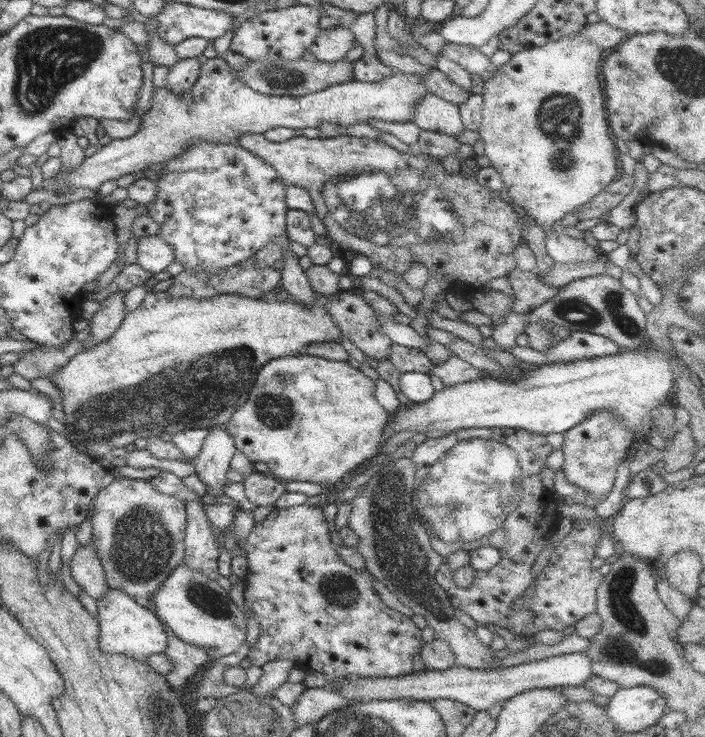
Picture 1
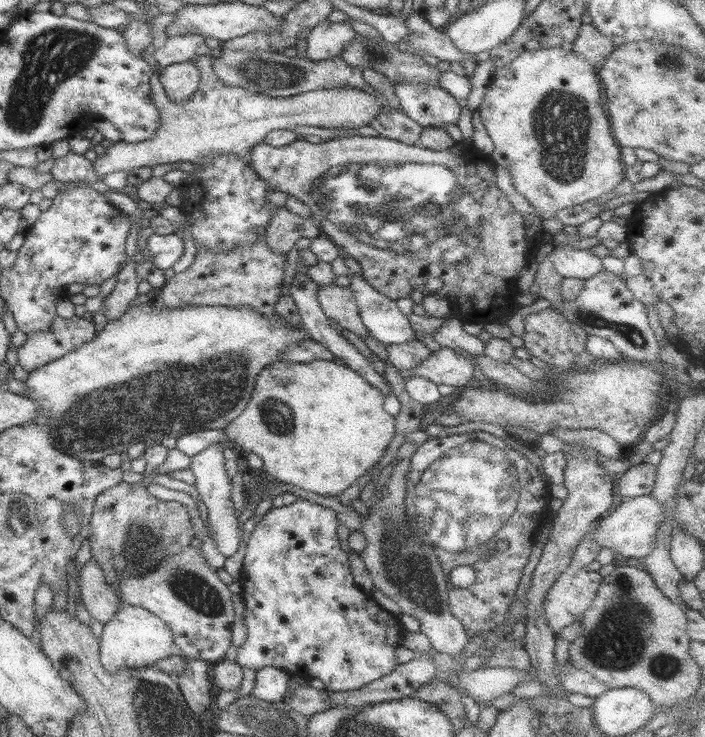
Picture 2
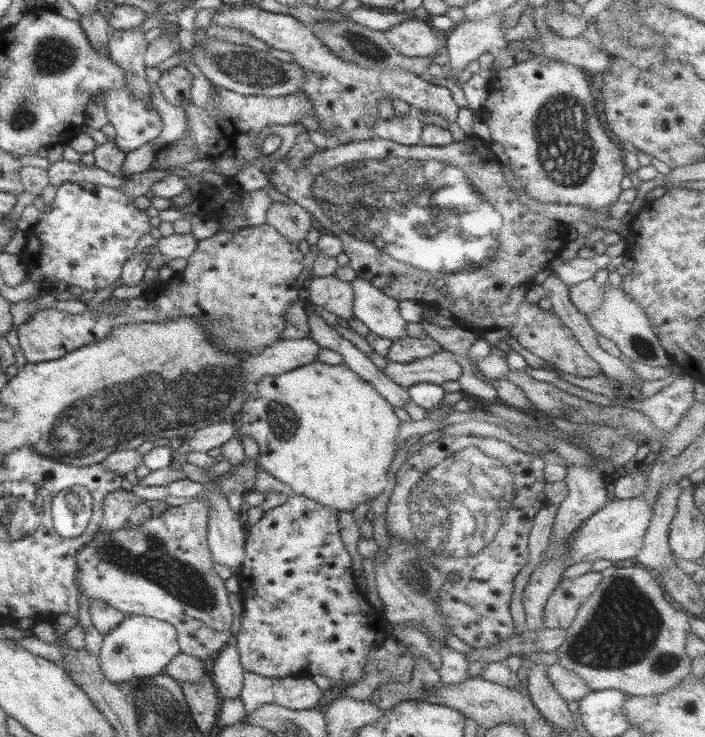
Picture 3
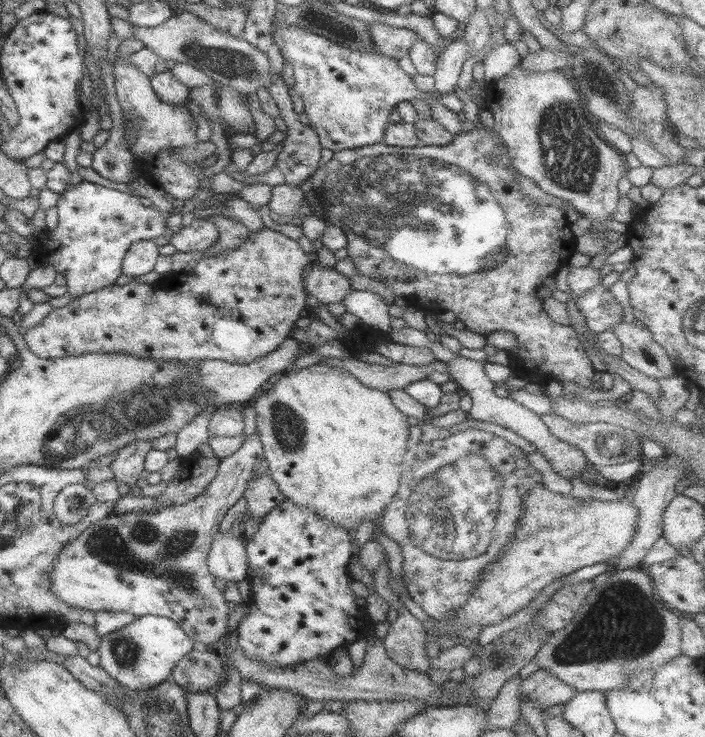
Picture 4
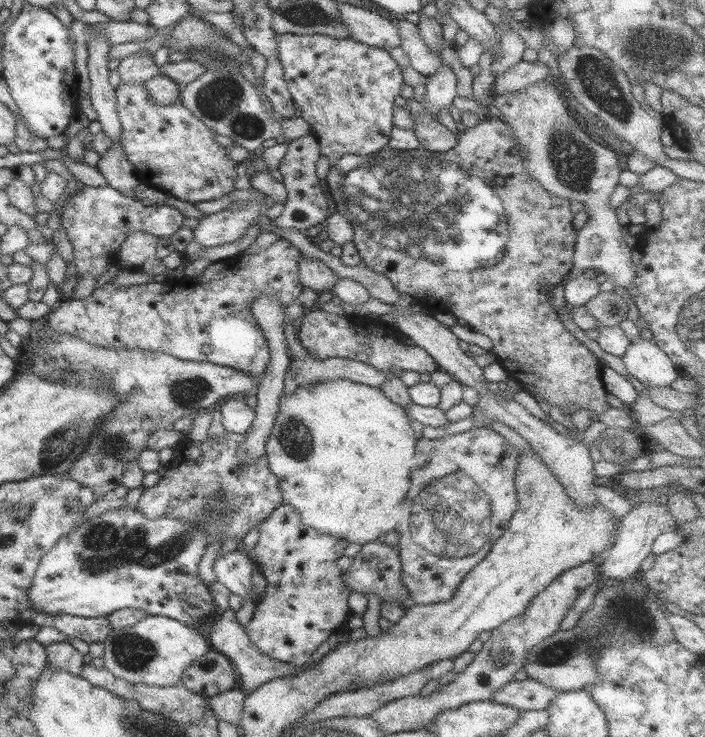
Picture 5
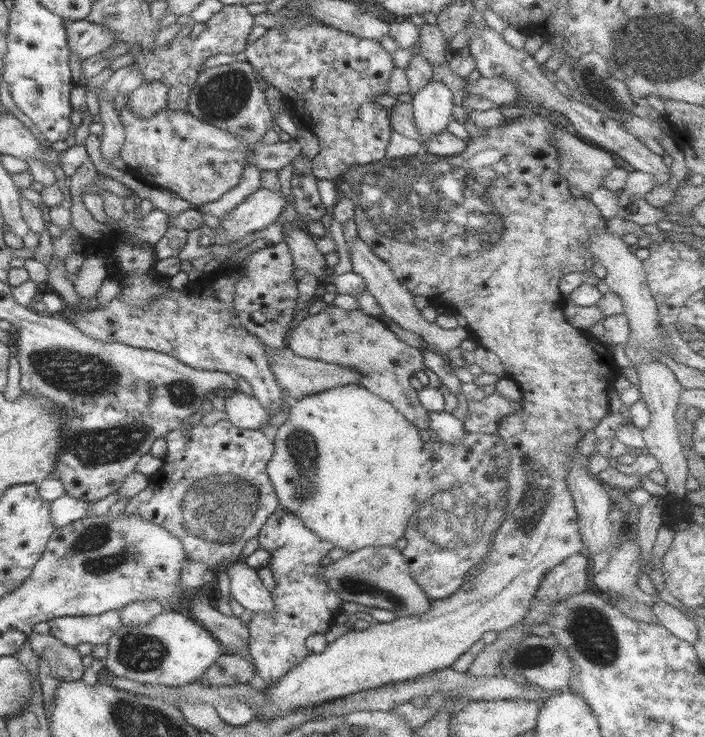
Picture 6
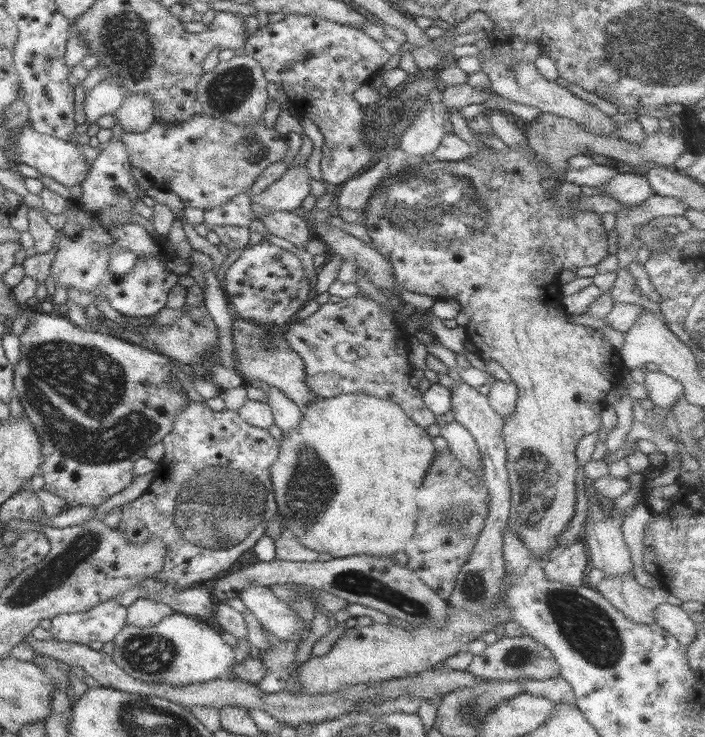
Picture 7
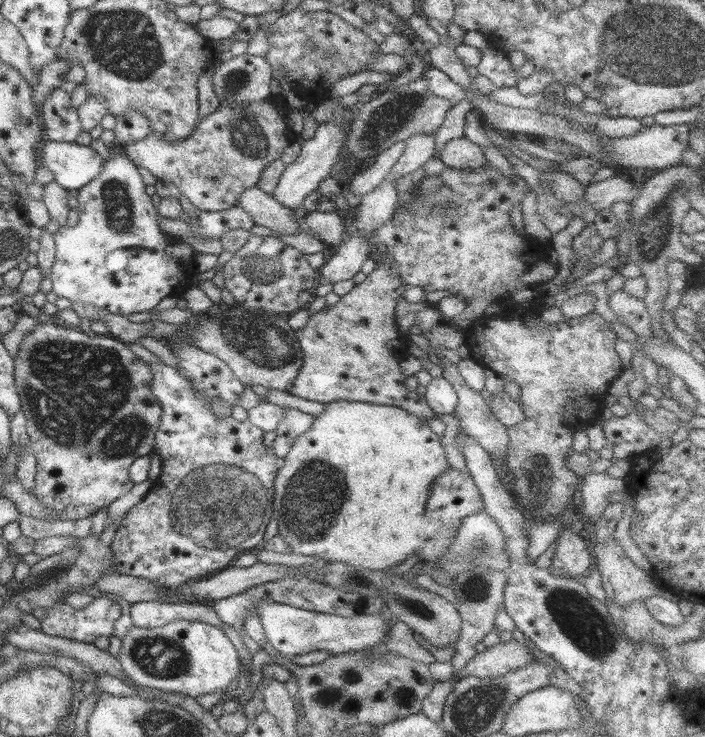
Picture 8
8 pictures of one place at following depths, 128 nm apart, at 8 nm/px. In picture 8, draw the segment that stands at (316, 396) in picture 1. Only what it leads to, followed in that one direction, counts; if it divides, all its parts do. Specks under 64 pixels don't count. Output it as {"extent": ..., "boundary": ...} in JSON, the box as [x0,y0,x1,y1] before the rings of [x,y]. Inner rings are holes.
{"extent":[274,400,448,572],"boundary":[[[336,400],[324,403],[324,410],[318,417],[314,417],[314,422],[310,430],[306,430],[302,436],[298,436],[290,448],[290,452],[284,456],[284,466],[276,472],[274,480],[274,500],[275,516],[278,520],[279,534],[284,537],[284,541],[292,553],[305,556],[318,556],[327,563],[341,563],[372,572],[386,572],[391,567],[396,567],[404,563],[413,554],[422,541],[424,528],[428,526],[425,518],[426,502],[429,496],[429,487],[434,484],[436,476],[440,476],[444,470],[448,470],[448,460],[446,450],[442,446],[442,437],[434,433],[428,426],[427,421],[414,415],[398,406],[382,406],[370,404],[368,402],[348,402],[348,400]]]}

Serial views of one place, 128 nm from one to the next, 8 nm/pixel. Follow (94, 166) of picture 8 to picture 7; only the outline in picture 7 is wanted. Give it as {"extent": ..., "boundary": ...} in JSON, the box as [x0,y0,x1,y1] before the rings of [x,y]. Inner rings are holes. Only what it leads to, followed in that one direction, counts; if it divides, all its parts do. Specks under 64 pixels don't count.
{"extent":[12,126,89,189],"boundary":[[[27,126],[16,131],[20,132],[12,136],[12,157],[15,162],[28,164],[28,166],[36,168],[38,173],[54,179],[69,189],[81,185],[88,177],[89,169],[86,165],[86,155],[72,141],[62,141],[48,134],[40,134]]]}

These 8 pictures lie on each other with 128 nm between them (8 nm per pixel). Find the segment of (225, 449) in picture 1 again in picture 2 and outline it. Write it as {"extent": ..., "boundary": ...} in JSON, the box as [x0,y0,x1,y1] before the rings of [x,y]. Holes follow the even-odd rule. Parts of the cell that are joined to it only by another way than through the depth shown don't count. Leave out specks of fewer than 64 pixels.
{"extent":[189,442,241,559],"boundary":[[[218,442],[208,446],[206,450],[202,450],[200,454],[191,457],[191,465],[189,468],[195,474],[195,485],[199,494],[199,500],[206,504],[208,512],[208,522],[212,527],[213,539],[220,554],[224,555],[226,559],[233,556],[240,547],[241,535],[238,529],[239,518],[236,516],[234,503],[230,501],[231,483],[230,478],[226,474],[224,468],[224,450],[228,442]]]}

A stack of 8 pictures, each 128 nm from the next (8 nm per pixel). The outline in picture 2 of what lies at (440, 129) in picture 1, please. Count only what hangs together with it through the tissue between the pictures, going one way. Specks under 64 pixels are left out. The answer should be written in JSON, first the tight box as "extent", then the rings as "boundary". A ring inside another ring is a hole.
{"extent":[393,84,461,129],"boundary":[[[393,84],[400,109],[423,129],[456,125],[461,116],[459,101],[446,90],[426,84]]]}

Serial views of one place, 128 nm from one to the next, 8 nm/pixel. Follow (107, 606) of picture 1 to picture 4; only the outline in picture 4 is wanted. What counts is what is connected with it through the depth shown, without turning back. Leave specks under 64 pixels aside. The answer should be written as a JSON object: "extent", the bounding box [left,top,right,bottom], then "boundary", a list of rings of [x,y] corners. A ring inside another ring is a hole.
{"extent":[97,616,194,690],"boundary":[[[162,616],[137,617],[106,636],[100,637],[97,650],[101,657],[99,667],[128,690],[146,690],[170,678],[174,666],[193,649],[194,641],[173,620]]]}

